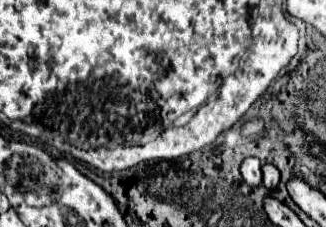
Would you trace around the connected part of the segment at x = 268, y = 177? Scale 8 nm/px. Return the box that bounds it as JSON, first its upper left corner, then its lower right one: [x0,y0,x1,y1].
[263,165,279,191]

